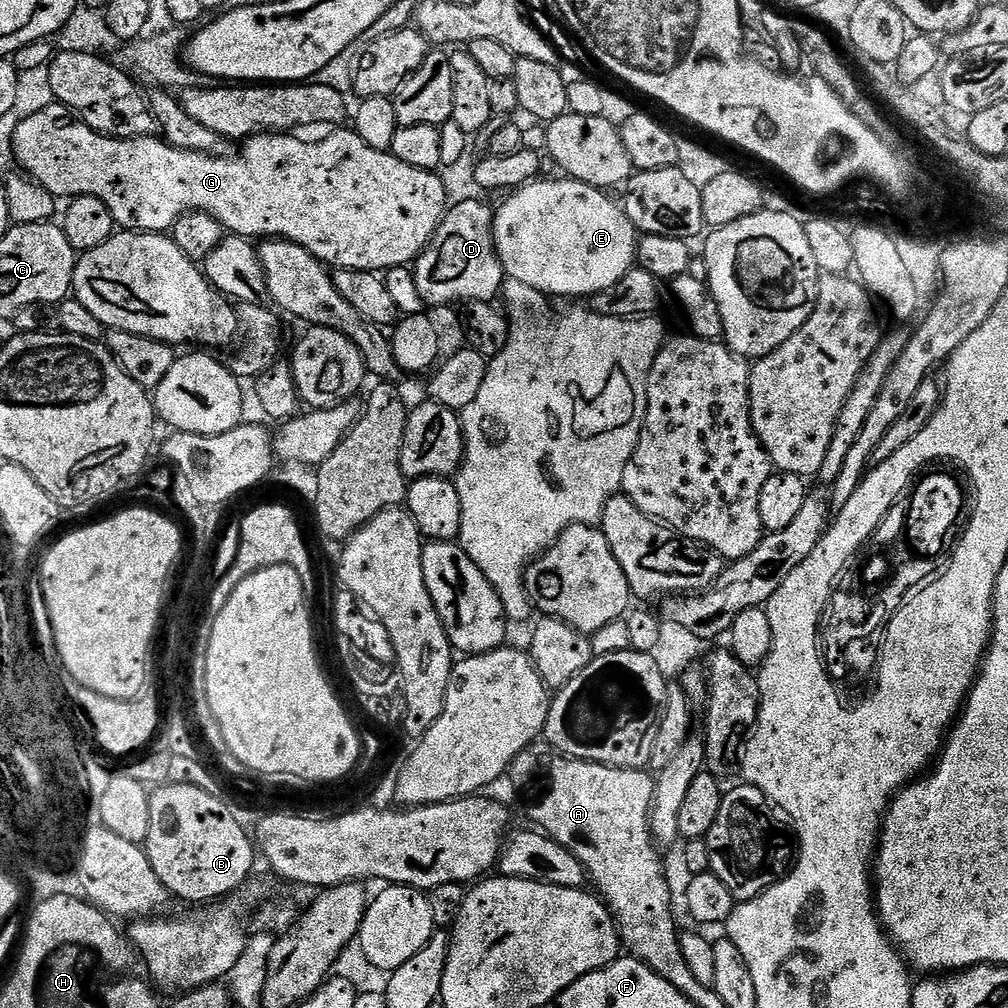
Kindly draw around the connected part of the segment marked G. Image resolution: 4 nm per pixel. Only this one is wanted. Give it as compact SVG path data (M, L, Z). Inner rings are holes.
M54 102L50 105L46 110L38 110L38 114L30 114L30 118L26 118L21 122L18 126L18 130L14 134L14 140L12 142L12 156L14 160L17 160L18 163L21 164L23 171L27 173L29 177L33 180L37 180L40 185L43 186L46 190L50 190L50 194L57 198L75 198L78 196L93 196L94 198L98 198L98 202L106 202L106 210L110 210L110 214L114 218L114 222L116 223L117 229L127 230L129 232L158 232L161 234L167 233L172 229L173 226L178 222L178 218L182 218L187 214L187 212L208 212L214 217L217 222L221 224L229 233L242 236L245 238L257 238L256 236L260 236L259 238L279 238L282 240L288 240L290 243L296 243L298 246L302 246L306 250L310 250L310 254L314 254L314 258L318 258L322 263L325 264L329 269L335 270L337 268L349 268L350 270L354 270L355 272L374 272L377 274L387 273L389 268L403 268L405 266L411 265L413 261L415 261L416 257L420 255L421 252L424 251L426 245L432 241L432 236L438 230L438 226L441 222L444 221L444 216L448 213L448 209L450 207L450 199L448 200L448 188L443 184L442 181L436 177L437 173L435 171L427 172L426 170L422 170L421 168L415 168L414 166L406 166L406 162L402 162L396 156L392 155L391 151L383 152L382 150L374 150L374 146L366 146L366 142L362 142L362 138L355 130L348 130L348 132L340 132L344 130L332 130L328 137L325 140L299 140L299 135L296 134L257 134L254 136L248 137L247 140L243 141L239 145L240 148L240 156L236 156L237 154L229 154L226 156L211 156L210 154L206 154L205 152L191 152L190 150L182 150L181 148L175 148L173 144L168 143L167 140L161 138L159 135L155 136L139 136L138 138L134 138L133 140L119 140L118 138L114 138L113 136L104 136L100 132L95 132L85 120L81 120L76 113L69 110L69 108L65 108L63 104L59 102Z

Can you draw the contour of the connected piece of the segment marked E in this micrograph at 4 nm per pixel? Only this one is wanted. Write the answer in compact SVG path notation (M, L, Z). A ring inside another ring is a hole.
M571 178L544 179L515 189L507 197L509 200L495 211L496 252L504 267L505 277L509 281L517 280L520 283L517 285L548 298L591 298L600 292L610 291L637 263L638 229L632 225L623 207L608 197L611 195L607 191Z

